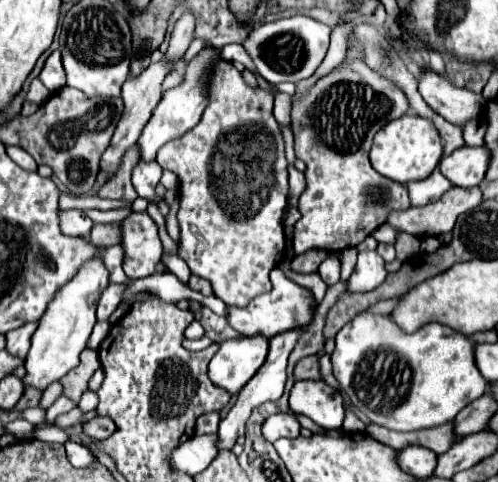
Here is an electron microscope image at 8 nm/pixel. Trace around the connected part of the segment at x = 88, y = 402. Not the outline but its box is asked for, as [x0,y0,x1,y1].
[78,391,98,413]

